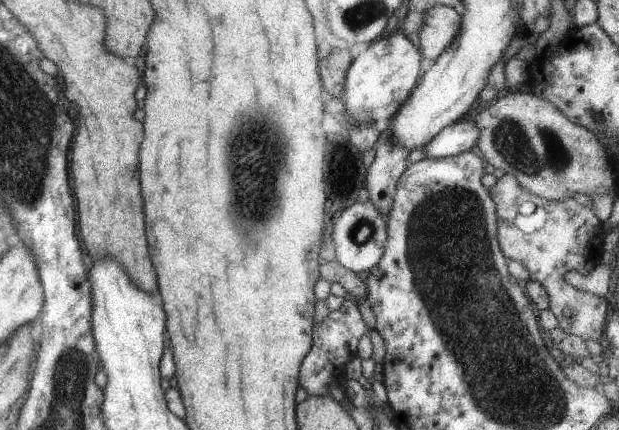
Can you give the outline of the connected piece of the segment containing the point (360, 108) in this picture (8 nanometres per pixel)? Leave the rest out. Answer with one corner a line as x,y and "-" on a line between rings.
400,30
383,35
363,46
345,72
343,93
340,97
345,113
353,117
353,123
366,125
367,121
371,121
380,124
380,127
387,123
395,115
399,105
407,99
411,89
414,89
421,58
414,40

